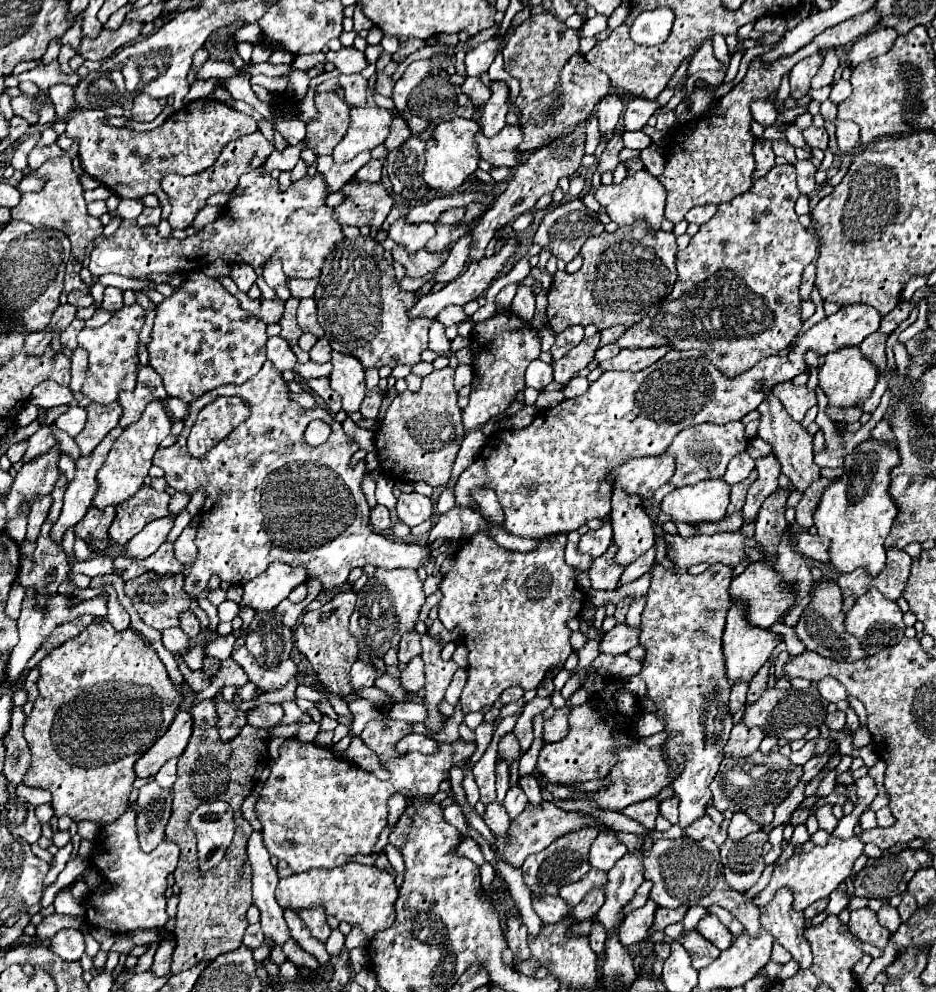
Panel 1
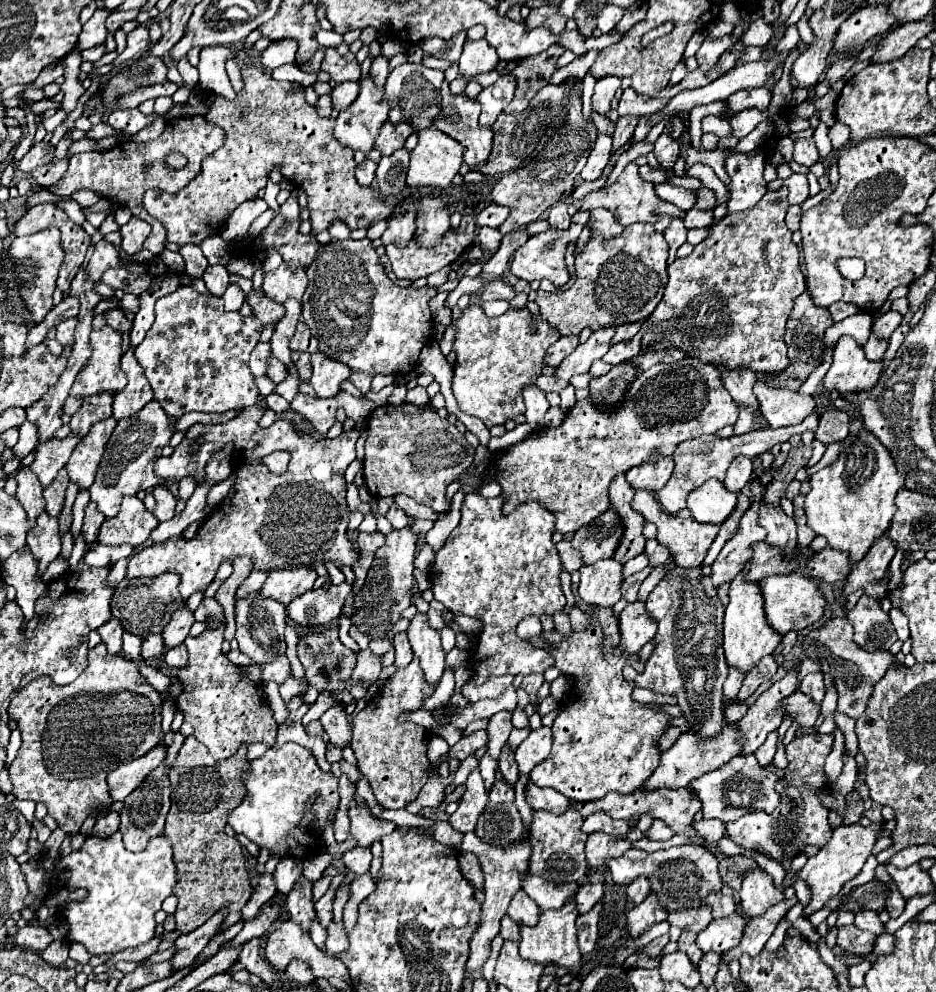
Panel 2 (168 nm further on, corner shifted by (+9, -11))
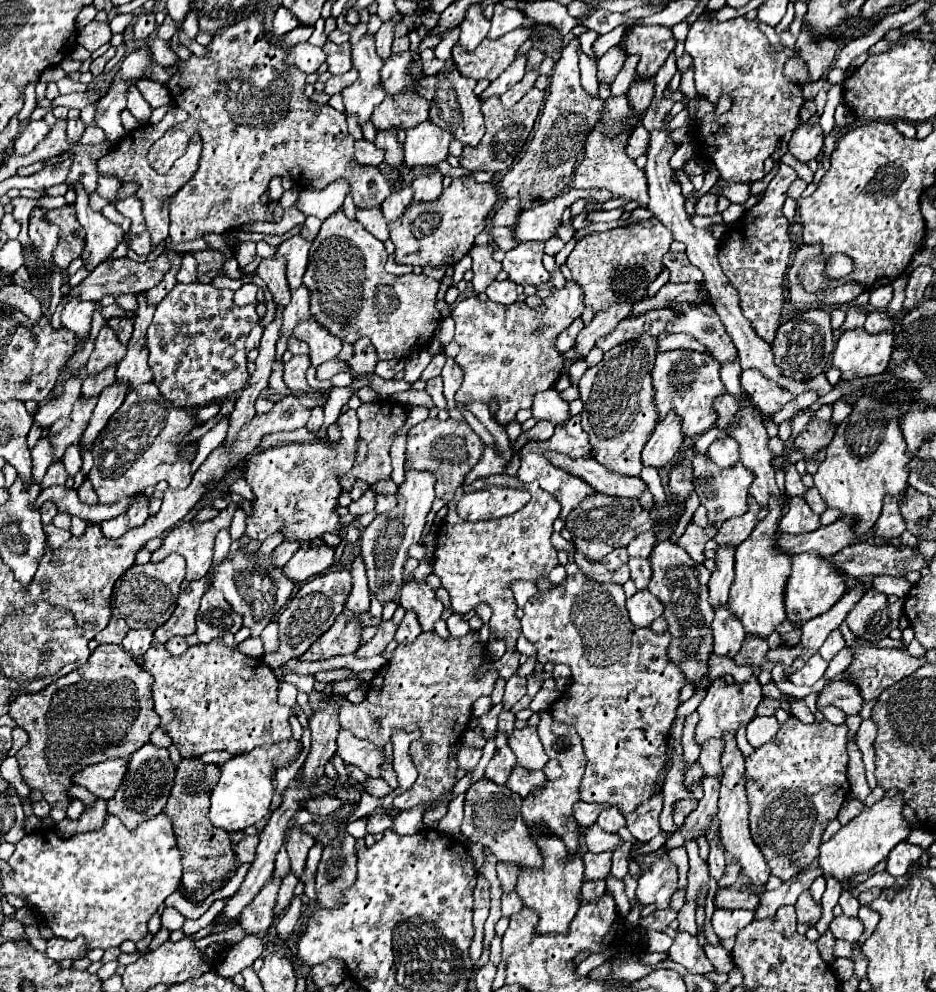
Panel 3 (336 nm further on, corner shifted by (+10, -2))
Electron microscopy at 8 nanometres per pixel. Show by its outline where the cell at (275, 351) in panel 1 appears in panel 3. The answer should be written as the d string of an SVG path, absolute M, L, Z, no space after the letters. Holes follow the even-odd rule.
M257 324L257 326L249 332L249 336L247 336L247 360L249 360L249 362L255 362L255 358L257 358L257 348L259 348L261 334L263 334L263 326Z

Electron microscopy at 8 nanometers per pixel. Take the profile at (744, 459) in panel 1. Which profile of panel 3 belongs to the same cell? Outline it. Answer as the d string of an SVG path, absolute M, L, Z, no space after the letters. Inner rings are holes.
M721 438L721 440L715 440L709 450L707 450L707 456L719 464L721 468L731 468L739 462L739 444L737 440L733 438Z

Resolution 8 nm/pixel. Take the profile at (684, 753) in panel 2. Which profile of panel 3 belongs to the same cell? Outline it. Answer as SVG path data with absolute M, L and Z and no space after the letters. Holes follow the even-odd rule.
M751 678L749 682L745 684L727 684L725 680L715 680L715 684L709 686L707 690L707 696L703 698L703 702L699 704L697 712L699 712L699 724L697 724L697 730L695 730L695 742L699 746L703 746L707 740L711 738L723 738L725 732L737 732L741 726L749 726L757 714L757 704L761 702L761 684Z

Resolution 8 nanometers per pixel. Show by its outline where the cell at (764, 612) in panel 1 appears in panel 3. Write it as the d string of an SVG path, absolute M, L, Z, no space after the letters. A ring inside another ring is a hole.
M793 554L791 574L785 584L785 612L791 622L807 622L827 612L845 594L845 582L833 564L817 554Z

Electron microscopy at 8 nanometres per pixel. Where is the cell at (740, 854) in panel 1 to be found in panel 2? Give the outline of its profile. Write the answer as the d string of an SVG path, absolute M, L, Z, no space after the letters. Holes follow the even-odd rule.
M744 855L724 857L724 859L720 861L720 877L722 877L722 883L728 885L728 887L732 887L734 891L738 891L744 873L746 873L748 869L752 869L752 865L756 865L756 861L744 857Z

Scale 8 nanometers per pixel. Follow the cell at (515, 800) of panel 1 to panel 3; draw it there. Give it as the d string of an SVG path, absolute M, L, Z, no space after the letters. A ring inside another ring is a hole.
M503 746L501 750L495 752L493 760L485 768L485 778L495 782L495 784L499 784L499 786L505 786L509 776L511 776L511 772L513 772L513 766L515 766L513 750L509 746Z

